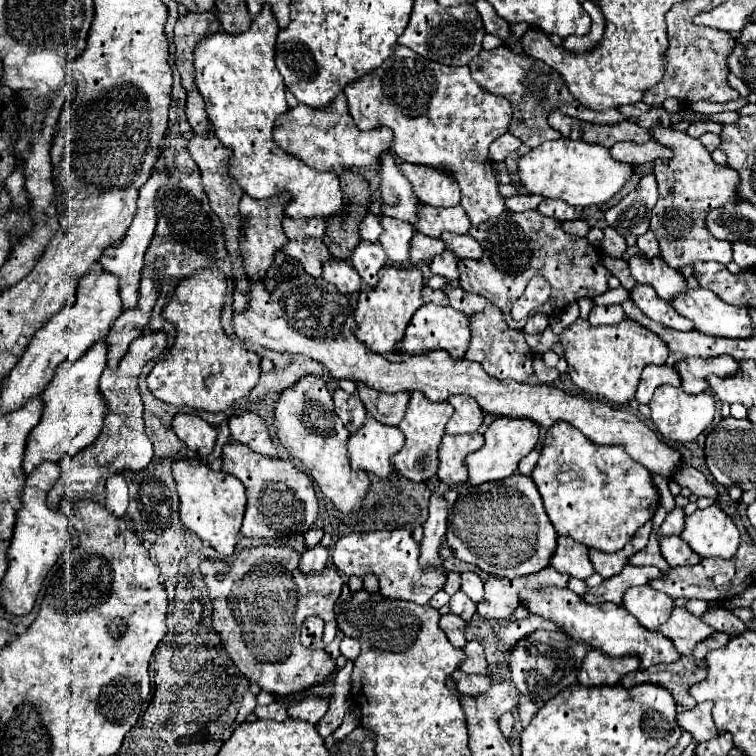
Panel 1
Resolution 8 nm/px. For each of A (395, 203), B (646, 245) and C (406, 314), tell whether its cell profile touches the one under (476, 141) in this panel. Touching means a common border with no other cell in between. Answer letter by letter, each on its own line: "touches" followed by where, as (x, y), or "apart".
A: touches (394, 156)
B: apart
C: apart

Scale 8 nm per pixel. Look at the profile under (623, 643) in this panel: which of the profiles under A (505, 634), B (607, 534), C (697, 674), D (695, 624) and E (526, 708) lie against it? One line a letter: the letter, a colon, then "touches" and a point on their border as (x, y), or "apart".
A: touches (546, 618)
B: apart
C: touches (658, 664)
D: touches (671, 642)
E: apart

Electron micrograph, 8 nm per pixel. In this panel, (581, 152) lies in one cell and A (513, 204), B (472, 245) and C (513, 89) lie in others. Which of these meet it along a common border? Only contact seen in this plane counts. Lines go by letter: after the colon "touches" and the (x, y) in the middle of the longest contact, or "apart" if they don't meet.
A: touches (537, 194)
B: apart
C: touches (545, 141)

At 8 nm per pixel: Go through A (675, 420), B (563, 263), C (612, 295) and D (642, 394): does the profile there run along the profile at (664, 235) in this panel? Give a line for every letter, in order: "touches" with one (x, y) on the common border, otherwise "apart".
A: apart
B: apart
C: apart
D: apart

